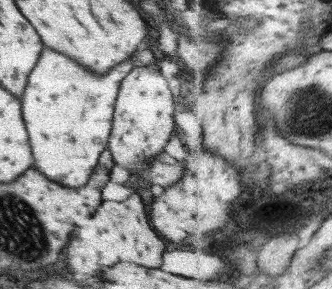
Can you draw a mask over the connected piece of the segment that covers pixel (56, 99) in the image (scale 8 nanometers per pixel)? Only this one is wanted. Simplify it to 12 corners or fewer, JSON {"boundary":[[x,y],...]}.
{"boundary":[[49,50],[20,98],[33,166],[79,188],[131,59],[91,74]]}

